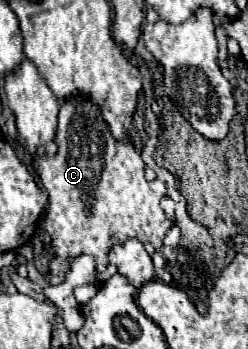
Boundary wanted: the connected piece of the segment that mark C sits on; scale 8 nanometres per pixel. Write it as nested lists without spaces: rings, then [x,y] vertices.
[[[73,97],[65,101],[59,109],[59,129],[57,129],[57,155],[41,157],[35,161],[35,169],[39,173],[39,179],[49,195],[49,207],[43,217],[45,231],[53,239],[53,251],[57,257],[71,261],[79,255],[91,255],[97,263],[97,273],[103,273],[109,265],[109,251],[115,243],[123,243],[127,239],[139,239],[141,243],[151,243],[155,249],[163,247],[163,237],[171,229],[171,221],[165,217],[161,209],[161,197],[167,195],[165,183],[155,179],[147,181],[143,175],[145,163],[141,159],[141,153],[131,143],[117,143],[109,127],[99,115],[99,109],[95,103]]]

